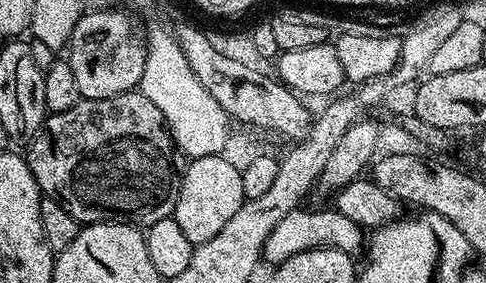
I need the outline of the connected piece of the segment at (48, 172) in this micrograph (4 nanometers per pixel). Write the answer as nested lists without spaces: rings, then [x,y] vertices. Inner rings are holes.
[[[140,90],[125,92],[112,98],[84,100],[72,106],[72,110],[51,112],[46,123],[29,141],[30,152],[25,153],[32,174],[43,197],[56,197],[76,218],[79,225],[88,224],[132,224],[149,226],[173,217],[178,191],[182,185],[180,168],[174,165],[176,145],[170,138],[166,120],[144,98]]]

